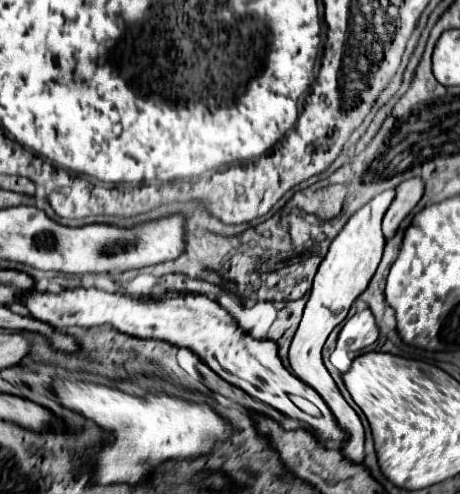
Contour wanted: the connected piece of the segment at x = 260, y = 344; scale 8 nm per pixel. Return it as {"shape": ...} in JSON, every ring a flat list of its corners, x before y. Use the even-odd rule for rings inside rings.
{"shape":[[78,287,78,289,64,289,60,293,52,291,30,291,28,295,20,295,18,299,20,305,28,309,28,315,44,321,52,327,98,327,98,325,112,325,120,333,128,333,132,337,142,337,142,339,162,339,178,347,188,347,192,349,202,361,216,371,222,379,228,383,240,387,254,399,272,405,280,413,298,419,306,423,310,433,314,433,322,443,334,443,340,445,348,441,348,433,336,423,336,417,332,415,330,407,308,387,302,379,292,375,288,371,280,357,278,357,278,347,272,341,256,341,250,335,244,335,236,319,218,303,212,299,198,295,198,293,180,293,176,297,150,297,150,299,138,299,130,297,124,293,110,293,98,287],[290,395,298,395,308,399,320,409,320,417,312,417,304,411,300,411,292,401]]}

